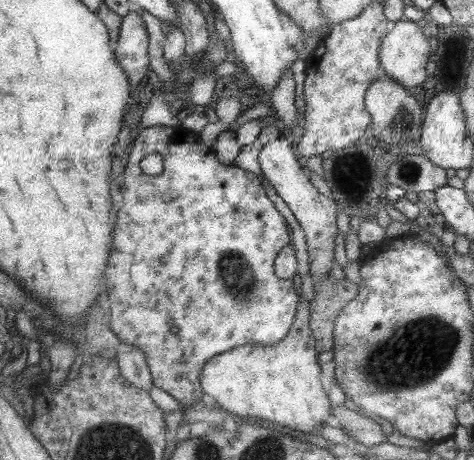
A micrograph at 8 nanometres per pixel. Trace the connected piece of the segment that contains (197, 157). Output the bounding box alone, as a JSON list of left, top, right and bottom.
[106,125,298,406]

